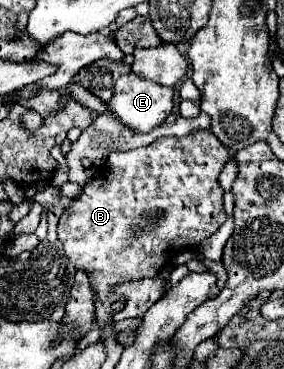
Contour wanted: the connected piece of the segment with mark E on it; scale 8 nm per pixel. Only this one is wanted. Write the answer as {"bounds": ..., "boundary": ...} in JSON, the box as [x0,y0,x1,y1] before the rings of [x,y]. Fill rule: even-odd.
{"bounds":[107,71,173,133],"boundary":[[[131,71],[131,73],[117,79],[113,99],[107,105],[109,105],[111,113],[115,113],[133,131],[145,133],[145,131],[151,131],[153,127],[161,125],[169,117],[169,113],[173,109],[173,89],[157,85],[153,81],[147,81],[147,79],[143,79]]]}

